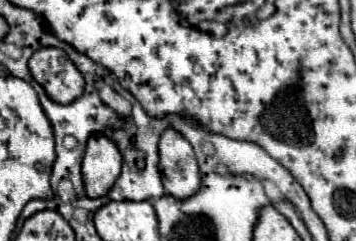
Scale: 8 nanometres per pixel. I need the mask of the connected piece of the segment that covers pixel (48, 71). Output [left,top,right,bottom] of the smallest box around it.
[29,48,85,104]

